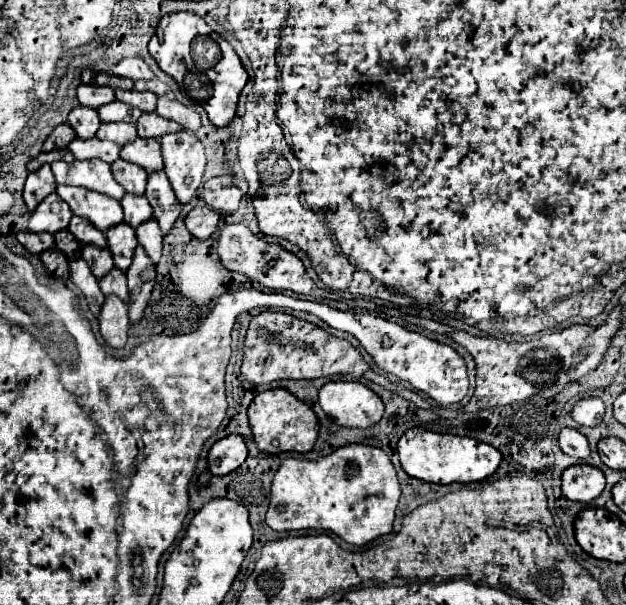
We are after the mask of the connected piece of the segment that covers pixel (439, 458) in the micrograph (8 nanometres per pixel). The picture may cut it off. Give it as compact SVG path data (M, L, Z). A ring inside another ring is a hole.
M411 428L399 440L399 458L403 470L417 480L433 484L451 484L451 482L481 482L491 476L501 464L501 452L485 442L473 440L469 436L455 434L435 434L425 428Z

